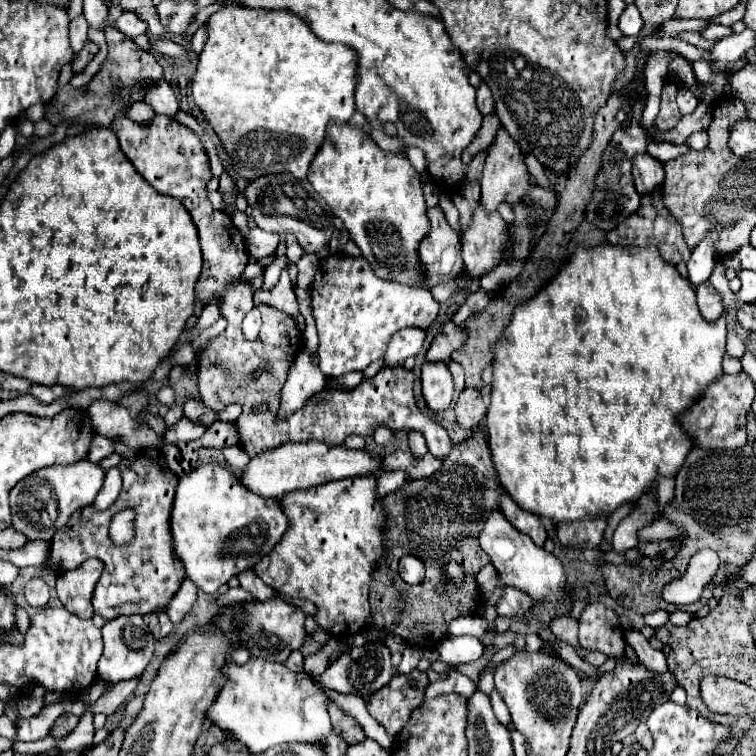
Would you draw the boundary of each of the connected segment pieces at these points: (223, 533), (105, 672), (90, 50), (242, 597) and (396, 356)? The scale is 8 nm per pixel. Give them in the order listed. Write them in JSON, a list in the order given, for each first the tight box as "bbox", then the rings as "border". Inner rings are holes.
[{"bbox":[171,463,289,595],"border":[[[207,463],[179,479],[179,487],[173,503],[173,515],[171,515],[173,545],[185,565],[187,577],[193,579],[193,583],[209,595],[213,595],[233,575],[251,569],[257,561],[261,561],[261,557],[269,555],[271,549],[277,545],[277,539],[283,537],[287,527],[289,523],[285,519],[281,503],[277,499],[259,497],[257,493],[245,489],[227,467]]]},{"bbox":[99,615,155,683],"border":[[[121,615],[103,627],[103,641],[105,651],[99,659],[99,677],[111,683],[117,681],[129,681],[135,677],[141,677],[145,667],[149,665],[153,657],[153,645],[155,639],[147,627],[147,621],[143,615]]]},{"bbox":[73,41,99,73],"border":[[[85,41],[83,49],[81,49],[81,51],[75,55],[75,59],[73,59],[73,71],[75,71],[75,73],[83,71],[83,67],[97,55],[97,51],[99,51],[99,45],[97,45],[97,43]]]},{"bbox":[216,586,254,608],"border":[[[241,586],[236,588],[230,588],[228,592],[221,595],[217,600],[216,604],[222,608],[224,606],[230,606],[235,603],[243,603],[253,601],[254,597]]]},{"bbox":[385,329,425,365],"border":[[[401,329],[393,335],[387,353],[385,353],[385,363],[387,365],[403,365],[403,361],[409,355],[417,355],[421,345],[425,341],[425,331],[421,329]]]}]

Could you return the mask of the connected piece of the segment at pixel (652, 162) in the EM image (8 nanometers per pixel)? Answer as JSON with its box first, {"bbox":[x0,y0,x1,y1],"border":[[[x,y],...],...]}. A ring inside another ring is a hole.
{"bbox":[633,153,665,195],"border":[[[647,153],[633,157],[633,179],[639,195],[651,195],[665,181],[663,163],[659,163]]]}

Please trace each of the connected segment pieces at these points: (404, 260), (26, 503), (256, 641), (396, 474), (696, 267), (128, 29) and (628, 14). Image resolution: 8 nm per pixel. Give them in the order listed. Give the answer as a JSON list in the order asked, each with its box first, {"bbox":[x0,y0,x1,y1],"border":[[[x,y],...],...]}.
[{"bbox":[309,125,429,287],"border":[[[329,125],[325,135],[325,145],[315,155],[309,167],[309,181],[313,189],[325,199],[331,213],[341,217],[345,229],[349,231],[355,245],[361,249],[363,257],[369,261],[373,273],[385,281],[397,281],[409,287],[425,285],[425,269],[421,269],[421,261],[417,257],[417,245],[429,233],[429,217],[427,205],[423,197],[423,185],[419,173],[411,167],[403,153],[385,153],[377,149],[373,139],[367,137],[359,127],[345,125]]]},{"bbox":[11,459,105,541],"border":[[[89,459],[77,461],[77,465],[51,465],[45,469],[39,469],[37,473],[31,473],[29,477],[21,479],[11,489],[11,513],[13,513],[13,529],[25,533],[31,541],[33,539],[45,539],[53,537],[53,533],[69,521],[71,513],[91,505],[99,489],[105,481],[105,469],[97,463],[91,463]]]},{"bbox":[237,599,305,663],"border":[[[269,599],[269,601],[253,601],[243,603],[243,609],[247,611],[247,625],[237,633],[241,643],[253,653],[253,657],[263,657],[267,661],[285,663],[289,653],[299,649],[305,641],[305,613],[281,599]]]},{"bbox":[377,471,409,497],"border":[[[387,471],[377,479],[377,493],[381,497],[385,497],[387,493],[393,493],[393,491],[401,489],[401,485],[405,485],[407,481],[409,481],[407,471]]]},{"bbox":[687,233,717,287],"border":[[[707,233],[707,237],[693,249],[691,259],[687,261],[687,271],[689,271],[687,279],[693,287],[707,281],[717,263],[715,247],[713,247],[715,241],[717,241],[717,233]]]},{"bbox":[117,13,147,37],"border":[[[123,13],[117,19],[117,27],[121,33],[125,33],[129,37],[135,37],[135,35],[141,35],[147,31],[147,25],[143,21],[139,21],[139,17],[135,13]]]},{"bbox":[619,5,643,37],"border":[[[627,5],[625,11],[623,11],[621,17],[619,17],[619,29],[621,29],[621,33],[623,33],[625,37],[637,35],[637,33],[641,31],[641,25],[643,25],[643,21],[641,21],[639,9],[637,9],[635,5]]]}]

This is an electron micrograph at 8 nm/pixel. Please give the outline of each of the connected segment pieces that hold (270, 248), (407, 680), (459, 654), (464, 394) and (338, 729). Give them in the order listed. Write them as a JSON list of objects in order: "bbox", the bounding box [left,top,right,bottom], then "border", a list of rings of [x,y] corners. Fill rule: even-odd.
[{"bbox":[247,227,279,259],"border":[[[255,227],[247,233],[247,249],[249,249],[249,255],[255,259],[273,255],[277,245],[279,245],[279,235],[275,235],[275,233],[267,233],[259,227]]]},{"bbox":[367,669,427,737],"border":[[[417,669],[407,675],[395,675],[389,685],[369,697],[367,709],[387,729],[387,735],[395,737],[409,721],[409,713],[423,703],[427,685],[427,675]]]},{"bbox":[439,635,483,665],"border":[[[447,635],[445,641],[439,645],[439,655],[441,661],[447,665],[461,665],[461,663],[471,663],[477,661],[483,655],[483,643],[471,635]]]},{"bbox":[455,387,487,429],"border":[[[465,387],[457,399],[455,415],[461,429],[473,429],[479,421],[485,419],[487,405],[481,397],[481,391],[475,387]]]},{"bbox":[329,701,367,741],"border":[[[329,701],[329,715],[333,721],[333,733],[337,733],[339,737],[345,737],[345,741],[365,741],[367,735],[361,729],[361,725],[343,709],[339,709],[333,701]]]}]

